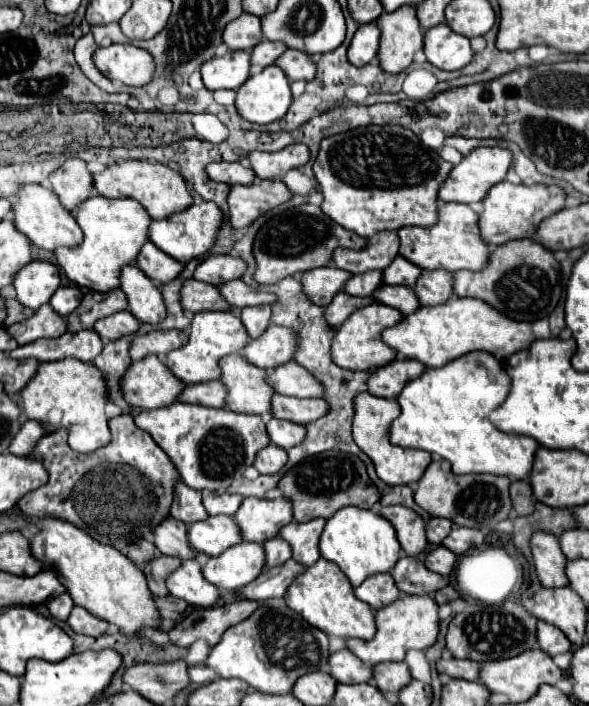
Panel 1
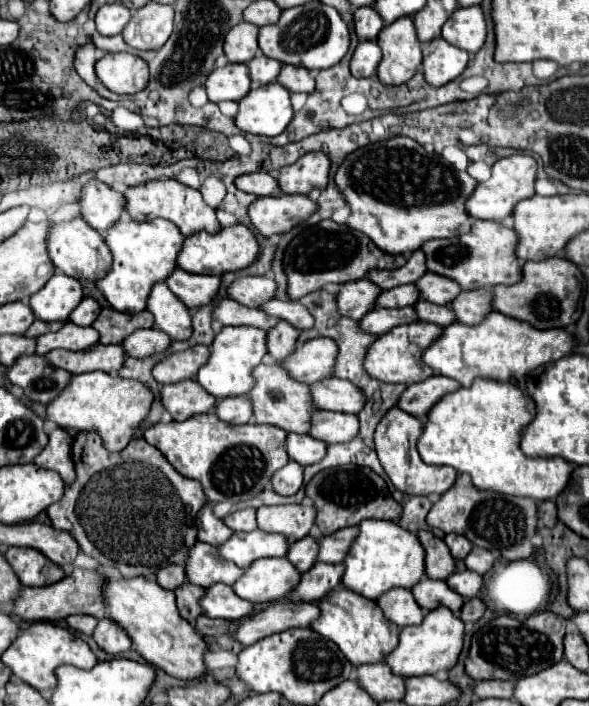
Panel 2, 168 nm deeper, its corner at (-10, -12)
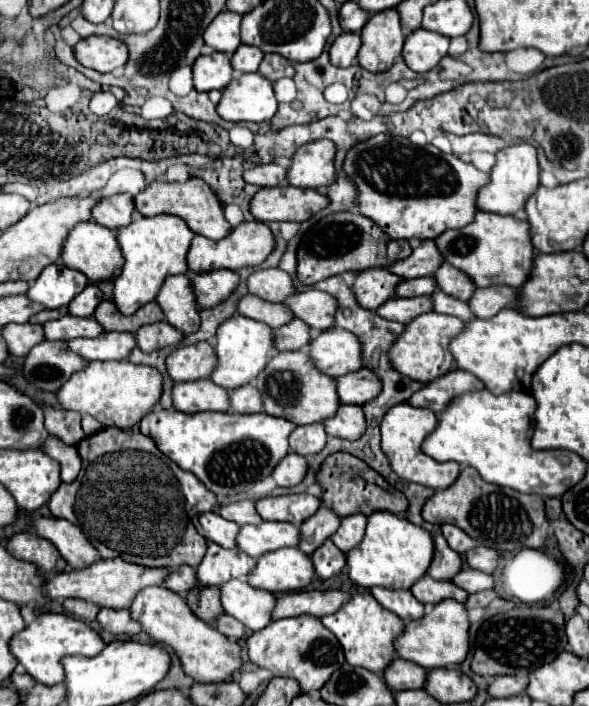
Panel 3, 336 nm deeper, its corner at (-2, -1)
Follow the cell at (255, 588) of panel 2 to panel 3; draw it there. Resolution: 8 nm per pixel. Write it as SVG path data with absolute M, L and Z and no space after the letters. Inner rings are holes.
M296 547L278 549L258 559L248 583L272 593L288 593L306 589L314 579L312 559Z

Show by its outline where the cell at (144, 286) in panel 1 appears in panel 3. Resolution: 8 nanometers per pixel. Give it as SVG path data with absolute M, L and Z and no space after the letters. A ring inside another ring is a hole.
M188 275L168 277L158 293L158 305L162 307L166 321L184 335L196 333L200 327L200 309L194 297L192 281Z

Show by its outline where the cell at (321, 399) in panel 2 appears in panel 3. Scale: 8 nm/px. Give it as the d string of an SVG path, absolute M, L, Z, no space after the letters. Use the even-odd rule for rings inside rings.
M360 369L356 373L348 373L338 377L338 395L342 403L364 405L372 401L382 391L382 381L370 369Z

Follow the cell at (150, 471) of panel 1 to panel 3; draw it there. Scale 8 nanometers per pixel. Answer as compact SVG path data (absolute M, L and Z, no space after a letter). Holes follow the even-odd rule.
M106 427L104 431L86 437L76 445L76 449L82 457L82 471L74 483L62 483L58 491L50 497L48 505L54 517L78 525L100 551L102 559L122 557L124 561L136 565L168 569L178 569L180 565L196 567L198 561L202 561L208 539L196 531L196 527L192 525L192 517L212 511L214 505L218 505L218 499L192 473L182 471L174 461L160 453L150 437L134 431L122 431L116 427Z

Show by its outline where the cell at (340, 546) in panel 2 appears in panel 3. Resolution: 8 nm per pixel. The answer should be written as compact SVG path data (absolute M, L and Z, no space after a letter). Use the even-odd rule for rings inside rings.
M350 515L350 517L344 517L338 531L330 537L334 541L334 545L338 549L342 549L344 553L348 553L350 549L354 549L362 537L364 537L364 529L366 529L366 515Z

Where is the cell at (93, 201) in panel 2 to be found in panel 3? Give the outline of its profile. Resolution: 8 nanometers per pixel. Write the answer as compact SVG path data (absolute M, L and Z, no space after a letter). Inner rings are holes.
M120 193L112 197L100 199L100 203L92 211L92 219L112 231L122 229L124 225L132 223L132 213L134 213L134 195L130 193Z

